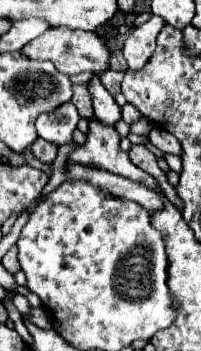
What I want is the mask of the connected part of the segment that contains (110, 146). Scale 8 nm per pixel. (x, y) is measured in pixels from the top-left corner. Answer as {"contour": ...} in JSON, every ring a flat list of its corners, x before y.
{"contour":[[91,119,89,131,87,131,87,141,85,145,77,147,71,155,69,161,75,163,85,163,85,165,95,165,105,171,113,171,121,177,127,177,137,183,149,185,149,189,157,189,161,197,165,197,163,189,159,187,159,181,145,173,143,169,137,169,137,165,131,163,129,155,119,149,119,133,115,127,101,125,97,119]]}

